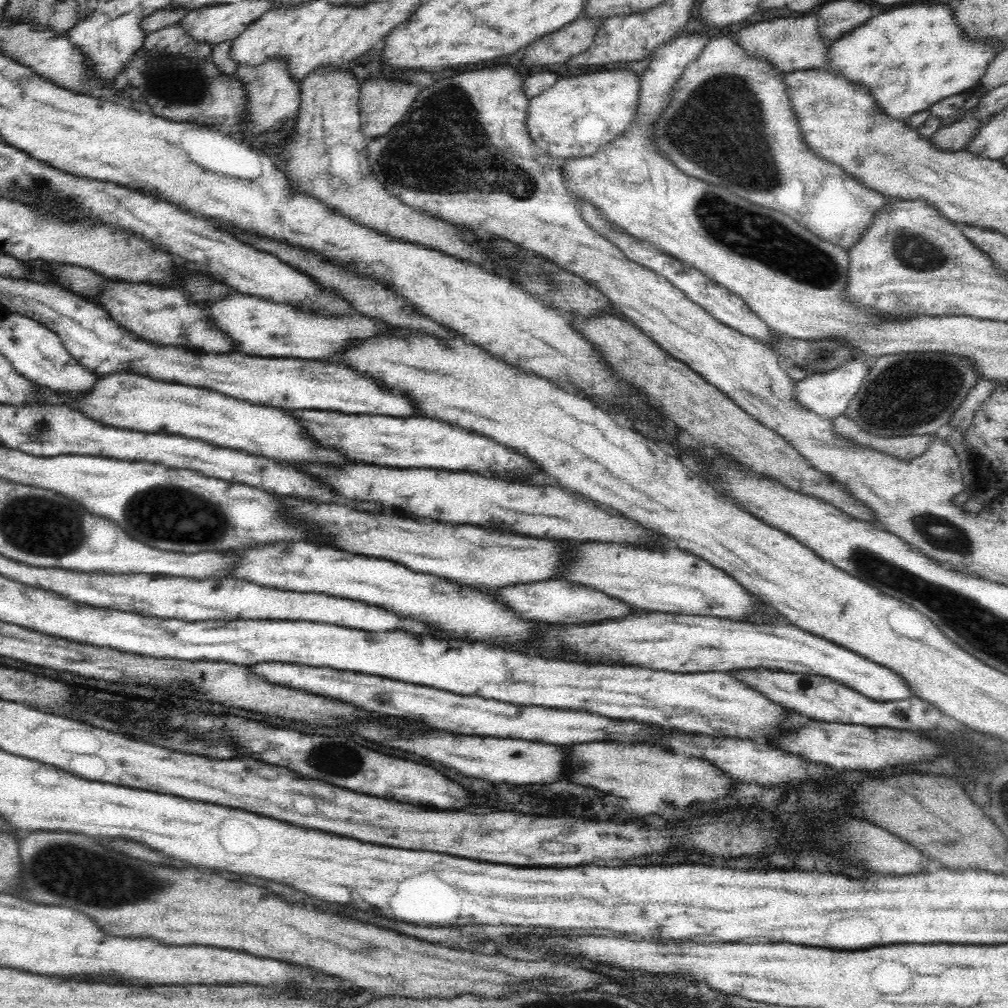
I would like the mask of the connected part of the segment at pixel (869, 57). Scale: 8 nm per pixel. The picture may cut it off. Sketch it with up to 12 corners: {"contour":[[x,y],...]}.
{"contour":[[946,4],[882,12],[823,69],[899,121],[974,89],[999,53]]}

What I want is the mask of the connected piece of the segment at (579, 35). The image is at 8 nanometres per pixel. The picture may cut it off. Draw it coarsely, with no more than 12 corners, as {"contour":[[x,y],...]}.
{"contour":[[576,18],[519,54],[526,66],[566,63],[594,43],[602,18]]}

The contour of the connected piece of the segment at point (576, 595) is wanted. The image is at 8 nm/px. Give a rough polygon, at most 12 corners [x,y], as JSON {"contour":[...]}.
{"contour":[[560,578],[481,588],[537,623],[586,624],[636,609]]}

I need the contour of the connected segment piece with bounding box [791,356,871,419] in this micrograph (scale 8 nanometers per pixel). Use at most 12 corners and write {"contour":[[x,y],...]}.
{"contour":[[867,356],[794,384],[791,398],[824,419],[844,415]]}

